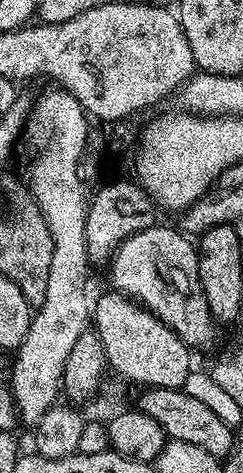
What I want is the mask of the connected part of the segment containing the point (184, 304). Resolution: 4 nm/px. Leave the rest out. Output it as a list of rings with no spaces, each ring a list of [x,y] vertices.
[[[156,223],[119,244],[109,261],[110,288],[145,306],[192,350],[207,349],[215,341],[217,322],[205,303],[199,278],[199,255],[192,238],[178,228]]]

